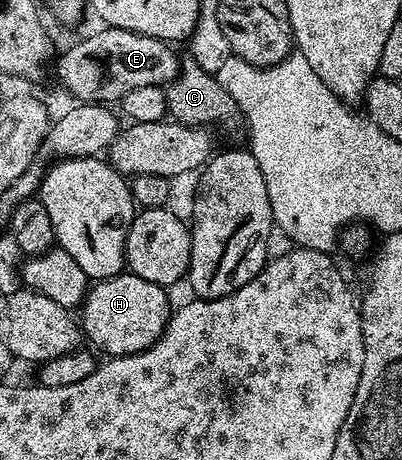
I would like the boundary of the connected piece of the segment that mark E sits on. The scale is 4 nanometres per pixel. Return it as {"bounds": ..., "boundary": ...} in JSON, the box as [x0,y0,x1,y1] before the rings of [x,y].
{"bounds":[55,26,181,105],"boundary":[[[104,26],[103,31],[95,31],[92,35],[84,37],[80,43],[75,43],[59,60],[56,58],[55,75],[61,87],[75,98],[84,103],[101,103],[104,105],[115,105],[123,100],[125,93],[133,89],[142,89],[144,85],[163,87],[172,83],[179,75],[181,66],[180,56],[175,56],[175,51],[170,42],[153,37],[145,37],[141,33],[133,33],[125,29]]]}

